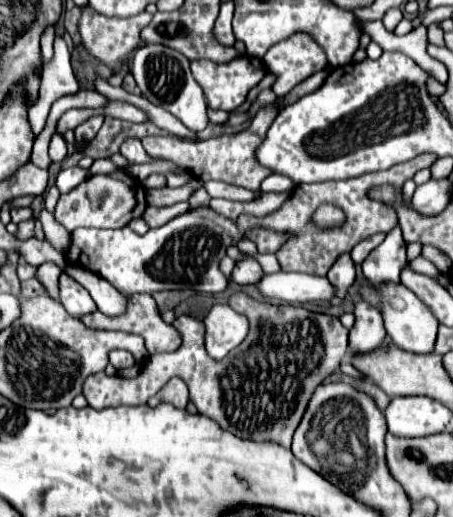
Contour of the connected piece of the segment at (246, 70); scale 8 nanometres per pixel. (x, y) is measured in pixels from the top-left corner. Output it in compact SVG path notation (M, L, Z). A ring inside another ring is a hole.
M239 56L239 60L233 60L231 64L211 64L211 62L195 60L195 62L191 62L191 70L193 70L195 80L203 86L209 108L225 110L225 112L237 110L247 100L249 90L255 88L267 74L261 60L255 60L251 56Z

